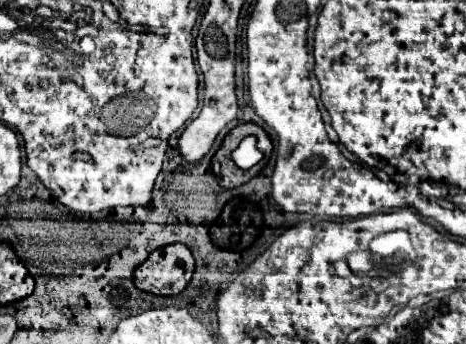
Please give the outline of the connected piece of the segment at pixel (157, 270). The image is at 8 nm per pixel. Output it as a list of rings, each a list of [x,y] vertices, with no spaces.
[[[177,243],[153,251],[133,273],[137,289],[153,295],[177,295],[193,277],[195,259],[191,251]]]

